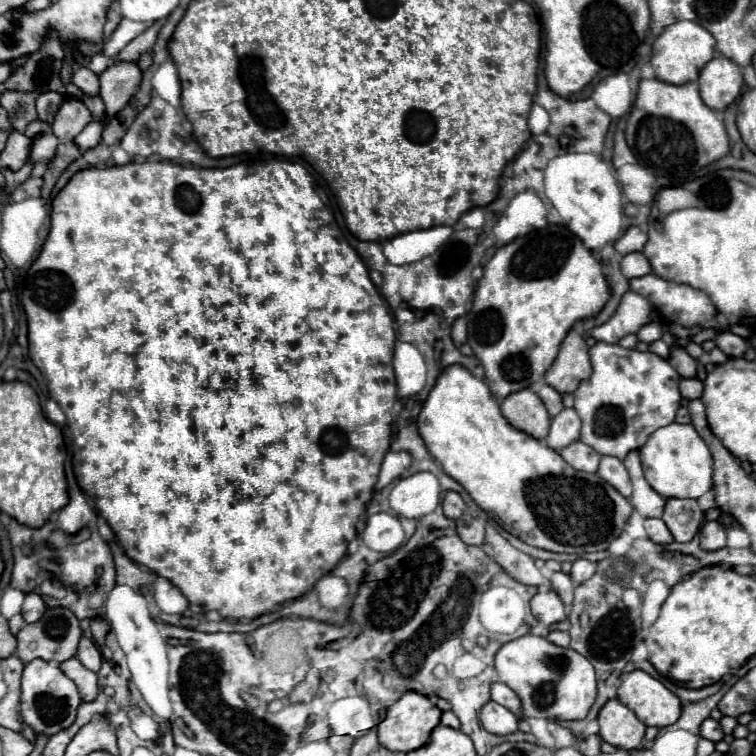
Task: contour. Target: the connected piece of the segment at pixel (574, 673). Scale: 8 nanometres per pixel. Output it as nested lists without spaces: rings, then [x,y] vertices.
[[[521,636],[499,648],[495,656],[499,682],[507,684],[521,700],[523,718],[583,720],[595,702],[595,670],[585,656],[571,648],[551,644],[541,636]]]

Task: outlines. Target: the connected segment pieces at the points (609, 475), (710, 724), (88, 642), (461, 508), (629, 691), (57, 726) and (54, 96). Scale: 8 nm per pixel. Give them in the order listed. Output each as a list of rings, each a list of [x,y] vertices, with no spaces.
[[[603,456],[597,474],[599,474],[607,484],[611,484],[621,496],[631,498],[629,474],[627,474],[627,470],[625,470],[625,466],[623,466],[623,462],[621,462],[619,458],[615,458],[615,456]]]
[[[707,718],[707,720],[703,720],[703,724],[701,724],[701,728],[699,728],[699,734],[701,734],[701,738],[707,738],[707,740],[711,740],[711,742],[719,742],[719,740],[723,740],[723,730],[719,728],[719,722],[717,720],[713,720],[713,718]]]
[[[83,636],[83,638],[79,640],[77,658],[83,662],[85,668],[89,668],[89,670],[93,670],[93,672],[97,672],[97,670],[101,668],[101,654],[99,654],[97,646],[93,644],[93,640],[87,638],[87,636]]]
[[[447,492],[443,498],[443,512],[447,518],[457,520],[465,512],[465,502],[457,492]]]
[[[633,670],[623,678],[617,700],[631,708],[645,726],[675,724],[681,712],[681,700],[643,670]]]
[[[33,660],[25,664],[21,676],[21,716],[23,722],[35,730],[35,734],[53,736],[55,732],[69,728],[75,720],[79,704],[81,696],[77,692],[75,682],[61,672],[59,664],[45,660]]]
[[[43,92],[37,98],[37,112],[39,112],[39,120],[43,124],[51,124],[55,112],[59,110],[59,104],[63,102],[63,94],[59,92]]]

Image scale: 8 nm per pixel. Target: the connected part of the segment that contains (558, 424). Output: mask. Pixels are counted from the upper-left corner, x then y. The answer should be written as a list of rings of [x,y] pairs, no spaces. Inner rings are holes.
[[[563,408],[551,420],[551,428],[549,428],[549,434],[547,434],[545,442],[547,442],[549,448],[559,452],[567,444],[579,440],[579,432],[581,432],[581,420],[579,420],[577,412],[573,408]]]

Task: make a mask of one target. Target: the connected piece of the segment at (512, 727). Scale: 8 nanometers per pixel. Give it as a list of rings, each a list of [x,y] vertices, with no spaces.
[[[489,700],[479,712],[479,724],[491,734],[517,732],[517,722],[519,722],[519,718],[511,710],[507,710],[505,706],[501,706],[493,700]]]

